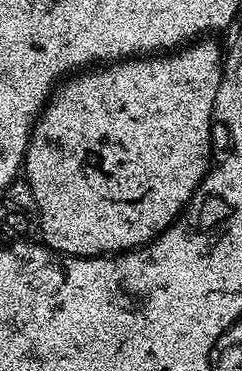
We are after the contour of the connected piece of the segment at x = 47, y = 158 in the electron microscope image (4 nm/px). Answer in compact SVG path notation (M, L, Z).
M202 36L161 56L135 56L124 58L120 62L102 64L97 68L87 68L67 77L55 89L48 105L42 109L37 122L34 123L24 163L24 180L32 188L32 196L36 196L38 229L41 241L45 245L55 250L57 254L71 254L77 258L100 258L121 254L145 246L147 242L153 242L182 215L212 165L211 119L214 117L216 92L220 88L224 65L223 47L218 47L214 40L213 37Z

